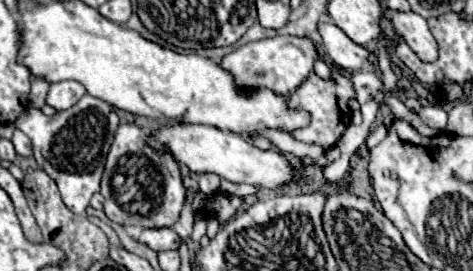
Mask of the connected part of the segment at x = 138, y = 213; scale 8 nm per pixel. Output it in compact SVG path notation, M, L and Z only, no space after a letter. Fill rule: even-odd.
M120 124L108 152L102 176L104 212L112 222L122 226L142 224L144 228L170 228L178 222L184 204L184 184L180 164L172 154L150 148L148 134L134 124Z

